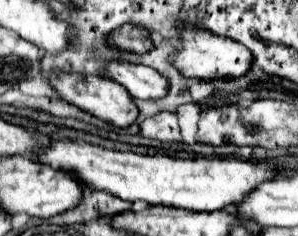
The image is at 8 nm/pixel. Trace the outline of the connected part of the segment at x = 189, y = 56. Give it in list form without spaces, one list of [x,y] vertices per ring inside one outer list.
[[[187,24],[187,28],[181,28],[179,34],[179,44],[181,48],[177,48],[177,52],[169,58],[169,62],[179,70],[181,76],[185,78],[197,78],[197,80],[221,80],[221,78],[239,78],[243,76],[249,66],[251,66],[251,52],[243,46],[233,42],[231,38],[225,36],[217,36],[209,30],[197,28]]]

